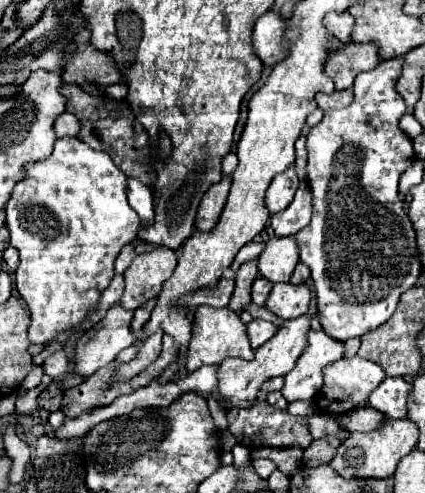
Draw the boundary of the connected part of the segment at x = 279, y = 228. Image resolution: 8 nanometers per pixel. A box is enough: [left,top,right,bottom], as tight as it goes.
[271,184,311,236]

